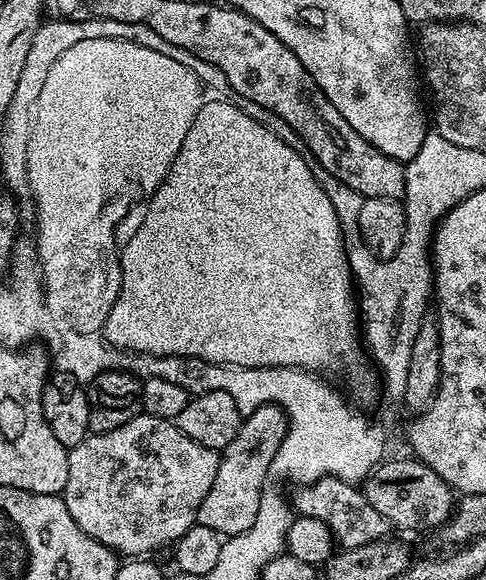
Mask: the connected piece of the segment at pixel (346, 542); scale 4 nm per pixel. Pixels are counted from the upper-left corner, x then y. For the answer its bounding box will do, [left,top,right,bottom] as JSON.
[293,476,389,549]

